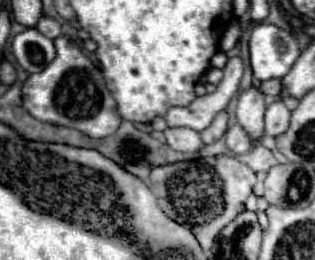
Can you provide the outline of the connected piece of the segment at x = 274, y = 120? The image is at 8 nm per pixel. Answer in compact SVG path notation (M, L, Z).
M276 101L266 109L266 135L270 137L282 135L288 129L288 123L290 123L290 111L282 101Z

